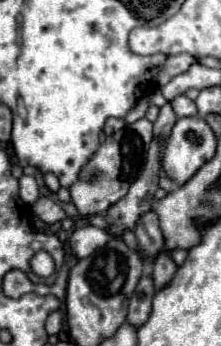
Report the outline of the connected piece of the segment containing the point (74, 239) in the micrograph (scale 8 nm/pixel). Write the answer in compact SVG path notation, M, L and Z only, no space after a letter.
M83 226L79 230L75 230L69 238L71 250L77 258L87 258L91 256L97 248L103 248L113 236L97 226Z

